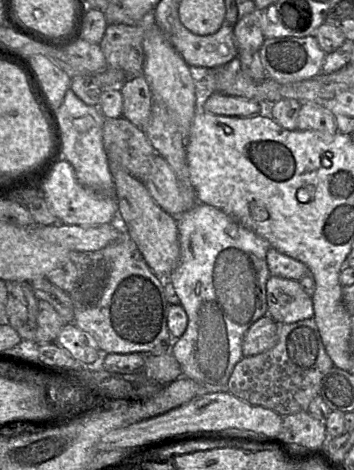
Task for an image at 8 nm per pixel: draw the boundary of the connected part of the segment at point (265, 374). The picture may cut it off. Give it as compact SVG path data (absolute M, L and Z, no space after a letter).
M314 318L292 324L277 323L278 342L270 350L258 355L243 357L234 367L228 380L228 392L253 405L271 409L281 416L308 411L313 398L320 394L323 378L334 366L323 345Z

